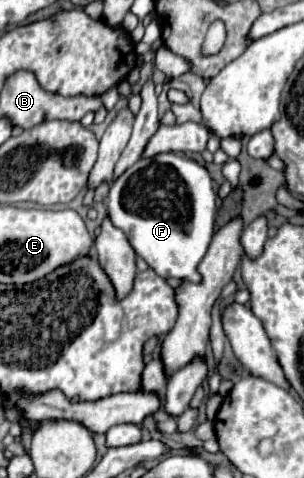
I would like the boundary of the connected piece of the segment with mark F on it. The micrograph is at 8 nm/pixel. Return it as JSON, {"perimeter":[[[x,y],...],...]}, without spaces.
{"perimeter":[[[158,153],[156,157],[140,159],[110,185],[106,209],[112,223],[128,237],[136,255],[140,255],[160,277],[174,277],[190,283],[202,281],[198,265],[212,241],[216,217],[216,193],[212,189],[212,177],[206,165],[178,153]]]}

